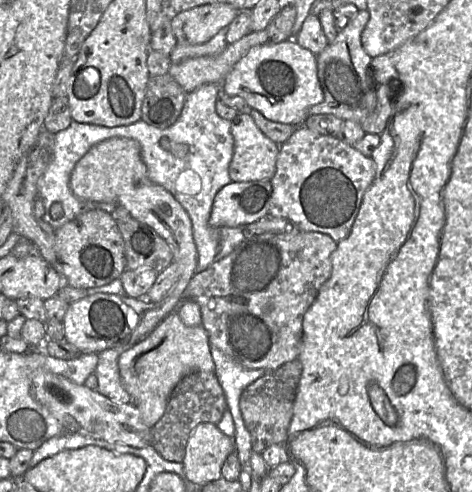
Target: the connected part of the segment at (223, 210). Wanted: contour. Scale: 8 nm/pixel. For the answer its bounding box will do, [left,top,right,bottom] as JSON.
[209,181,270,227]

